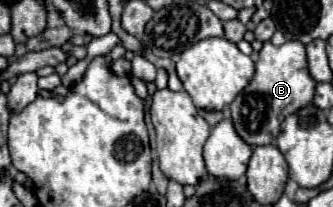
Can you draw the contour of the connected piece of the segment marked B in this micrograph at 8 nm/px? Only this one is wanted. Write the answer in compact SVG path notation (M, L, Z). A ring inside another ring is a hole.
M290 39L284 45L276 47L270 41L266 41L258 53L256 73L252 81L230 105L230 115L238 135L252 147L274 143L284 117L312 103L314 89L316 89L316 81L308 71L304 43Z

